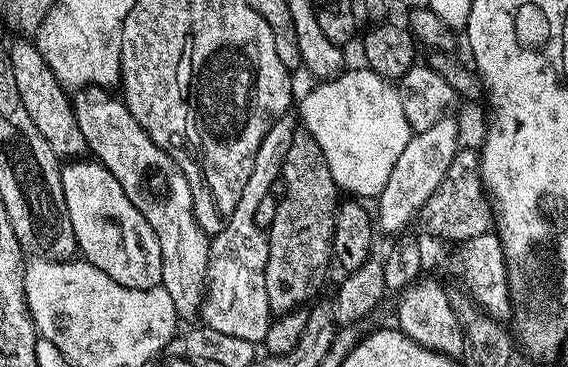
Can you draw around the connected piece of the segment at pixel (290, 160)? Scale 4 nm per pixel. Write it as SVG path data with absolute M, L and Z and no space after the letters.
M308 131L294 133L288 158L284 158L280 192L276 218L272 218L268 229L268 266L264 274L264 286L268 286L268 302L274 314L309 305L321 290L330 264L332 268L334 216L338 212L340 189L332 178L332 170L328 170L324 150L320 150L316 138Z

